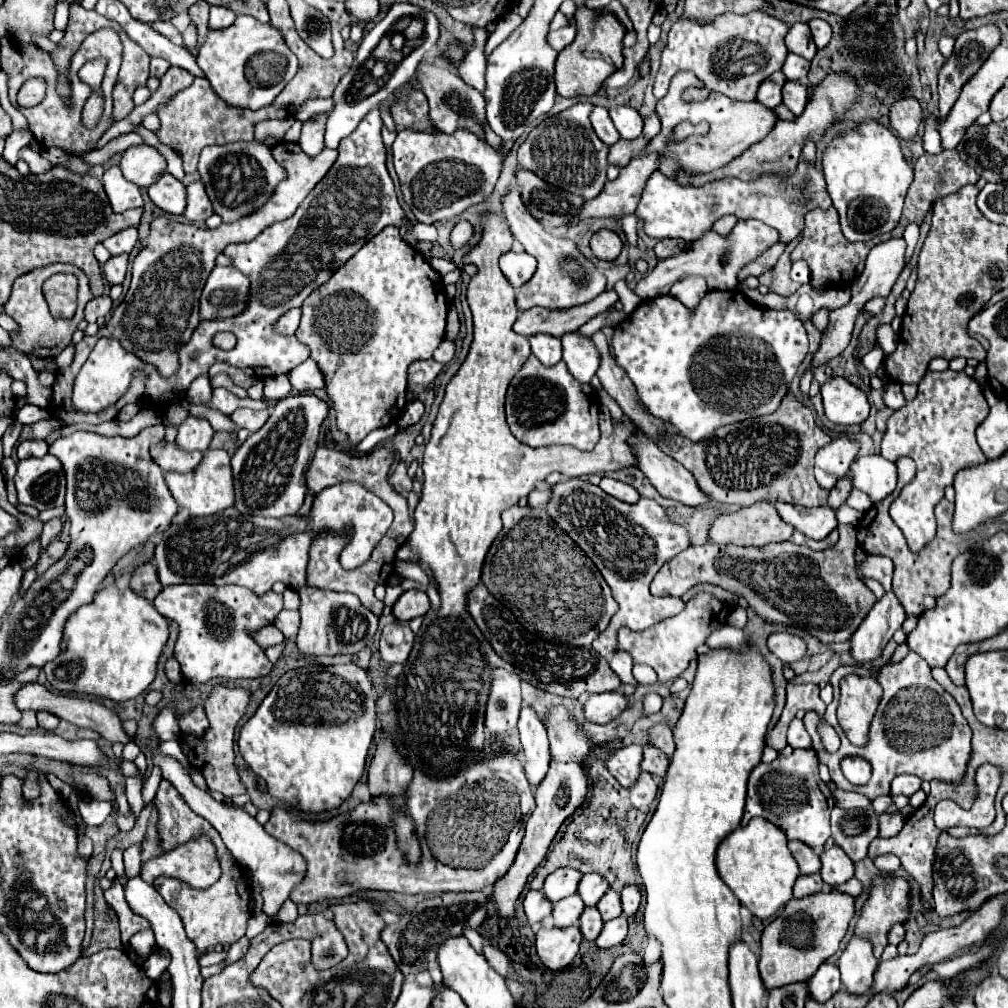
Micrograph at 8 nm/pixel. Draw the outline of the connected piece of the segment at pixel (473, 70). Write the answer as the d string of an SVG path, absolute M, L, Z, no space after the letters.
M475 28L475 48L471 48L471 52L467 54L465 62L459 68L461 78L471 84L473 88L477 88L479 92L485 90L485 66L487 66L487 56L483 52L485 40L487 40L489 32L487 28Z

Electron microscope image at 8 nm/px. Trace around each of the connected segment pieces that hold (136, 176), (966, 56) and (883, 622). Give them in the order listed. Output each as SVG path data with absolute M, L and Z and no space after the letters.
M147 144L127 148L121 158L123 176L141 188L149 188L151 184L155 184L155 180L161 178L165 168L165 156L157 148Z
M995 24L981 26L977 30L967 30L957 38L953 56L943 64L943 68L939 72L939 114L941 114L941 118L945 118L947 112L951 112L955 100L961 94L963 84L981 68L981 64L989 58L993 46L997 46L997 44L1001 44L1001 30Z
M887 592L865 616L861 626L851 636L851 656L857 664L873 662L881 656L885 644L895 630L901 628L905 610L893 592Z

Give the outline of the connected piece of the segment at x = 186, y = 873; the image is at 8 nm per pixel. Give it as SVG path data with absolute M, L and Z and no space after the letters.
M207 838L189 840L189 842L179 844L177 848L169 850L169 852L161 854L161 856L155 856L155 858L149 858L147 862L143 862L141 878L145 878L147 884L155 886L155 878L159 878L159 876L177 878L177 880L181 880L181 882L185 882L185 884L189 884L191 888L197 888L197 890L209 888L221 876L221 868L219 868L217 856L215 856L215 846Z

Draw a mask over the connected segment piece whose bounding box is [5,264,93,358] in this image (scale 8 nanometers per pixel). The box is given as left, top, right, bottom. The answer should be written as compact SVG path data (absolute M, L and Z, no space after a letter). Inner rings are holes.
M49 264L49 266L43 266L43 268L37 268L21 278L15 280L13 284L13 292L5 304L5 314L9 314L17 324L19 324L19 330L11 332L11 342L13 342L13 348L17 352L29 352L37 358L53 358L57 356L65 346L71 344L71 338L73 338L73 332L77 330L79 322L83 320L83 310L85 310L85 304L87 300L91 300L93 294L89 290L89 282L87 282L87 276L73 264ZM57 272L63 272L63 274L75 274L77 280L79 280L79 286L77 286L77 312L71 320L55 320L51 314L49 314L49 308L47 308L47 300L43 296L43 282L57 274Z

